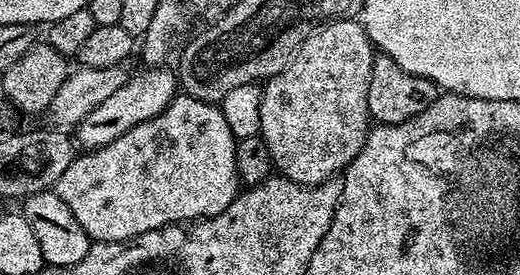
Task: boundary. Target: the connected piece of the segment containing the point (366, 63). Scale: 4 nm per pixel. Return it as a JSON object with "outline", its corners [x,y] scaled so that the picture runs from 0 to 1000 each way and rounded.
{"outline":[[[660,65],[654,73],[638,73],[613,102],[610,116],[602,116],[596,135],[583,153],[573,175],[573,193],[560,218],[558,236],[550,244],[538,269],[531,269],[521,291],[510,295],[504,320],[504,367],[500,371],[500,458],[496,462],[500,491],[508,502],[508,516],[515,531],[515,545],[523,560],[523,589],[529,615],[540,636],[550,640],[562,662],[602,676],[621,669],[625,655],[640,655],[652,633],[663,629],[669,600],[685,575],[685,560],[696,553],[696,535],[704,513],[704,491],[712,484],[715,440],[712,404],[708,400],[708,313],[715,284],[715,240],[719,236],[719,207],[723,178],[713,160],[708,124],[694,84],[681,65]]]}

